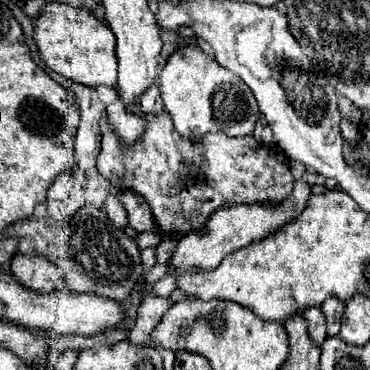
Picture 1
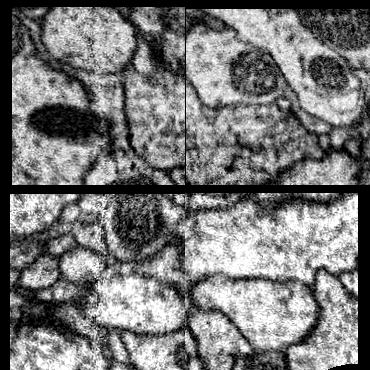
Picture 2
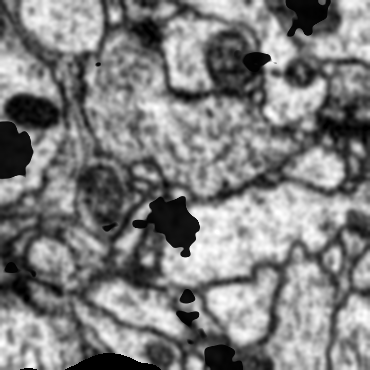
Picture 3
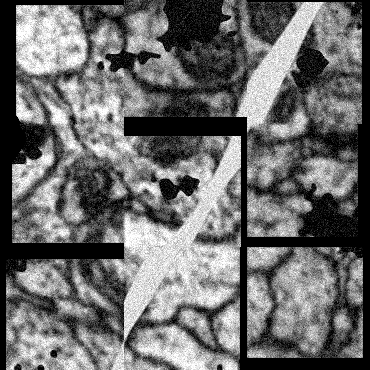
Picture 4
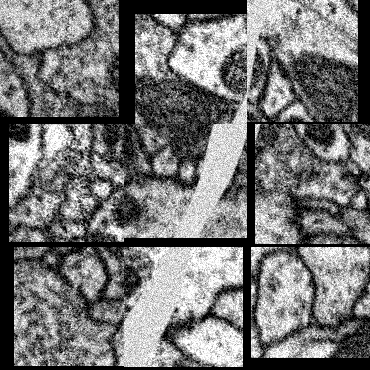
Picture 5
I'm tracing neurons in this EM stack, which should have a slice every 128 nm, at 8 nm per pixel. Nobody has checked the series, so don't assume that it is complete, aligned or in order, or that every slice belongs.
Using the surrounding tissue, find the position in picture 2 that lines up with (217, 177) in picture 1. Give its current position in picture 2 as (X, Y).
(238, 150)

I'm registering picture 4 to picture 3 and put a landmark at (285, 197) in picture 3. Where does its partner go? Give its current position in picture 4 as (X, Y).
(274, 219)

